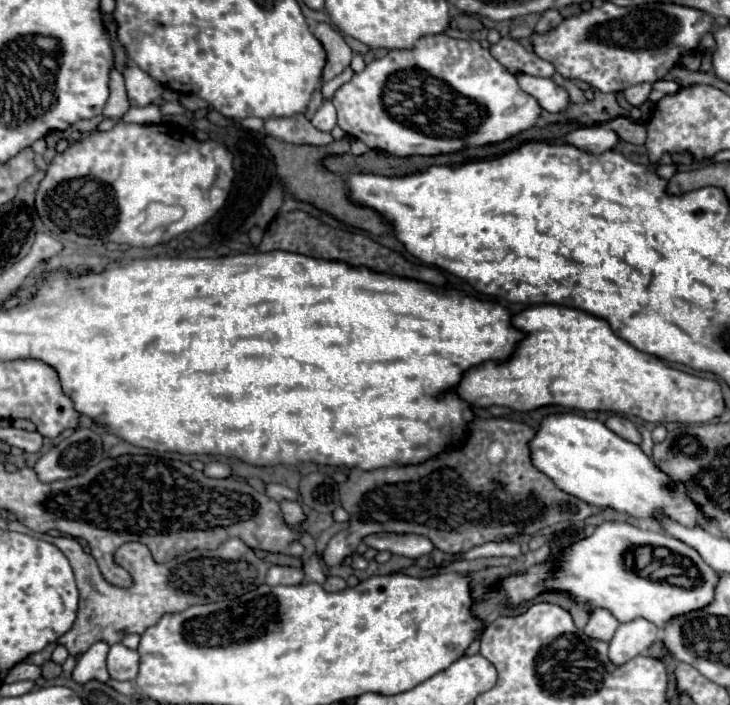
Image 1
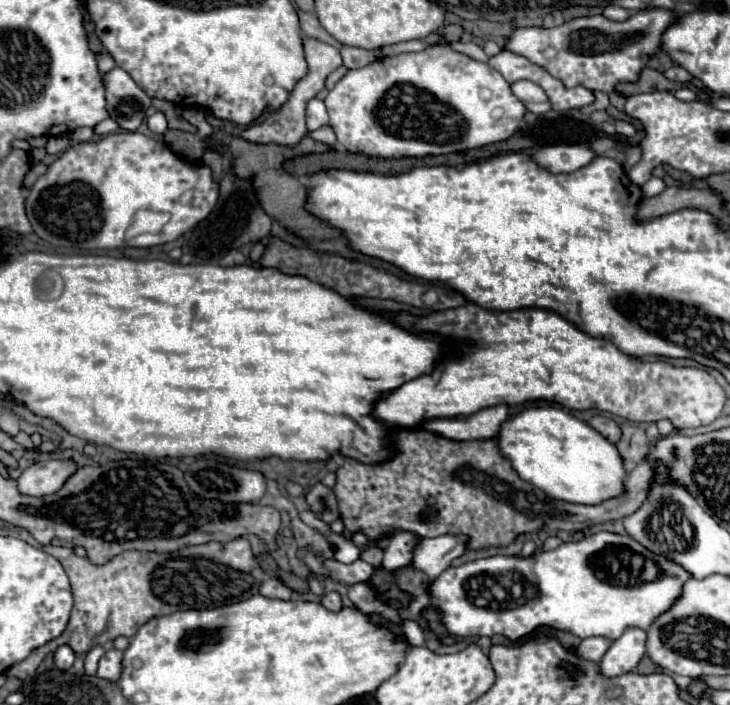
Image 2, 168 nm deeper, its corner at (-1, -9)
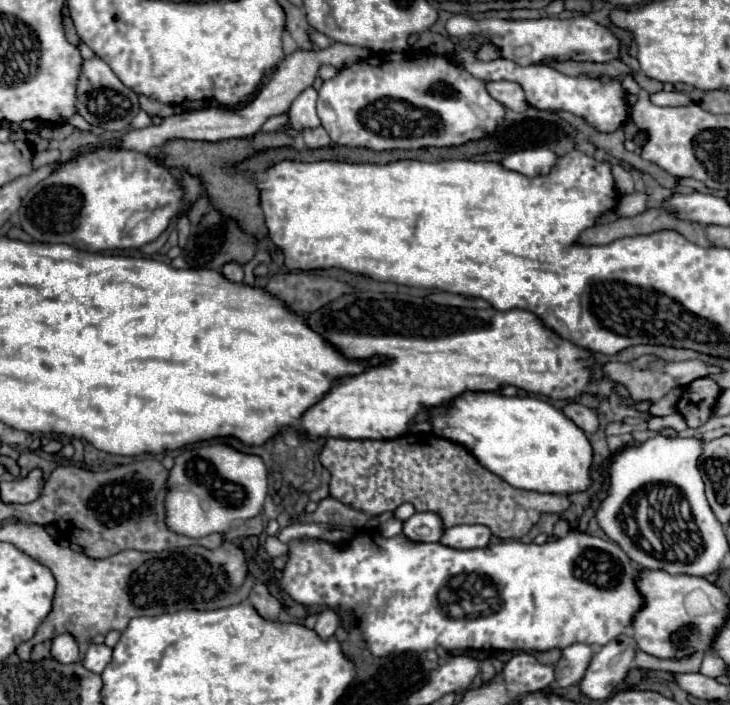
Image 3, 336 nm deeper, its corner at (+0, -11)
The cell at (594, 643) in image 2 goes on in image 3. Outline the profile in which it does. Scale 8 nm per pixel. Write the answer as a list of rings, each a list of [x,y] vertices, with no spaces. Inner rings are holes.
[[[572,644],[562,650],[562,658],[556,664],[556,682],[560,688],[568,688],[584,678],[584,672],[594,652],[586,644]]]

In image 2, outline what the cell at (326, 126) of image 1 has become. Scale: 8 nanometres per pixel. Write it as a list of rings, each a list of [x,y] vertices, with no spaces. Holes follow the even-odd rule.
[[[311,98],[307,102],[307,128],[309,130],[317,130],[321,126],[327,126],[327,122],[329,122],[329,116],[327,116],[323,100]]]

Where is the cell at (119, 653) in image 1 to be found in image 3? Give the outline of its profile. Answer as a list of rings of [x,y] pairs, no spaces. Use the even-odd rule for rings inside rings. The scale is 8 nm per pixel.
[[[90,644],[88,652],[86,652],[86,658],[84,658],[84,666],[90,670],[90,672],[96,672],[96,674],[102,674],[104,668],[110,664],[112,660],[112,650],[106,646],[106,644]]]

